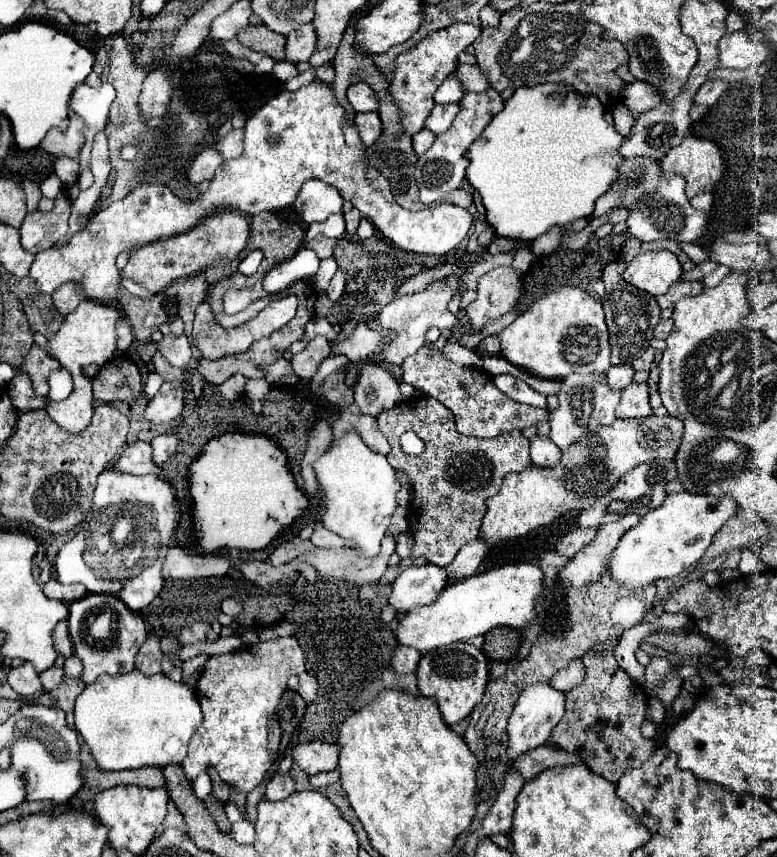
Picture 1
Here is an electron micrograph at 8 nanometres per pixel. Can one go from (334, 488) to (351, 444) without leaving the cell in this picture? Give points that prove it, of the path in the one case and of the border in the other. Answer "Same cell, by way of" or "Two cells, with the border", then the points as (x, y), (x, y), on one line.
Same cell, by way of (350, 468)

